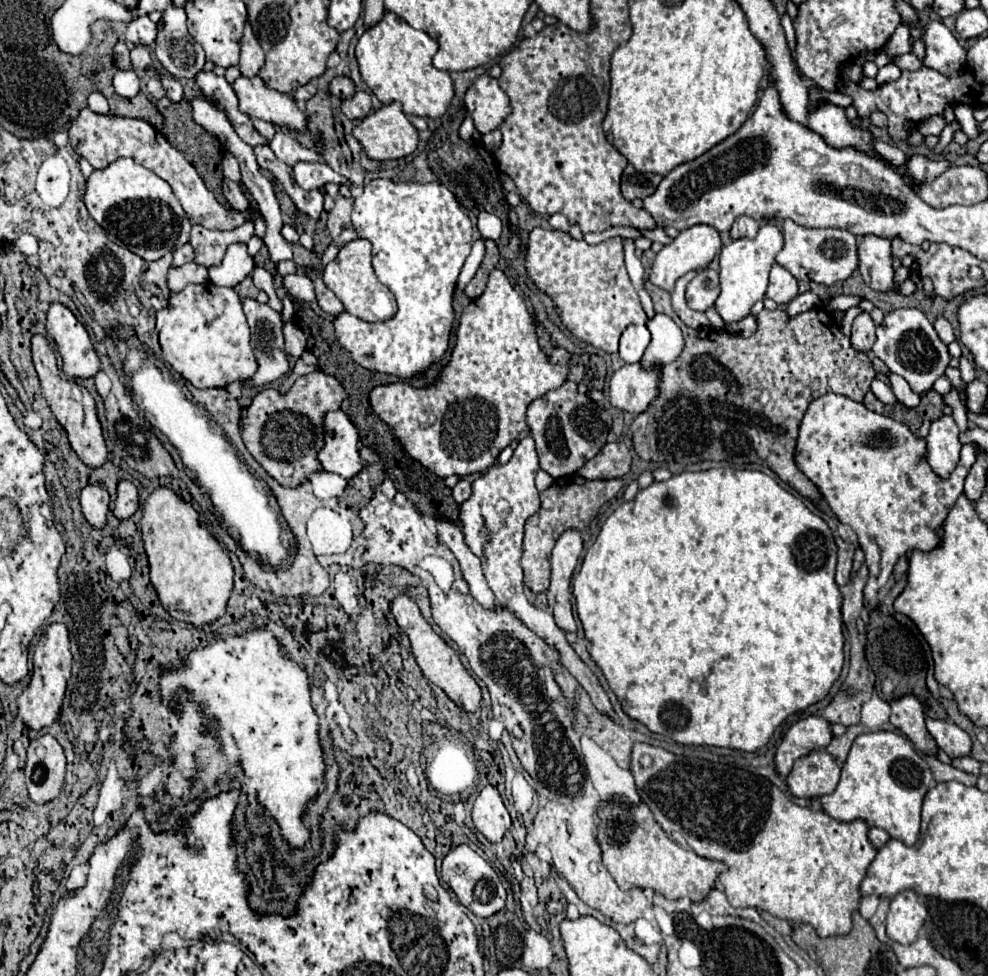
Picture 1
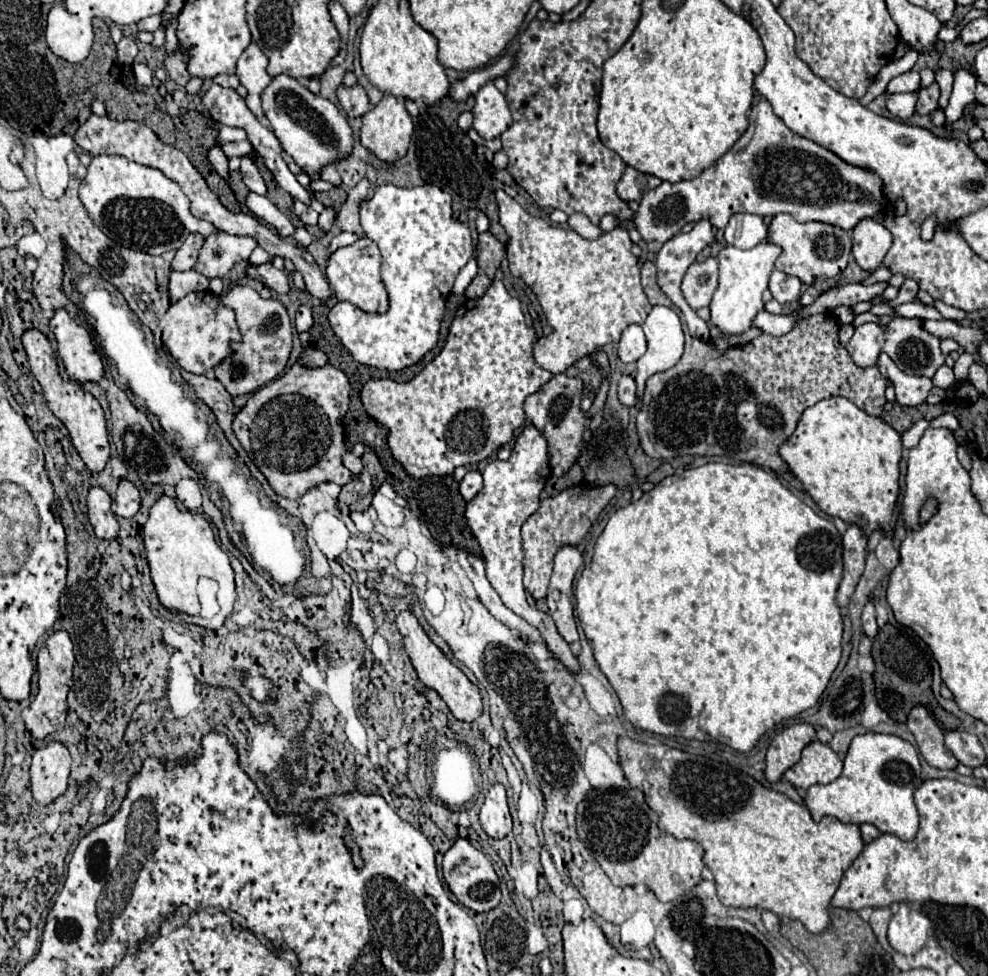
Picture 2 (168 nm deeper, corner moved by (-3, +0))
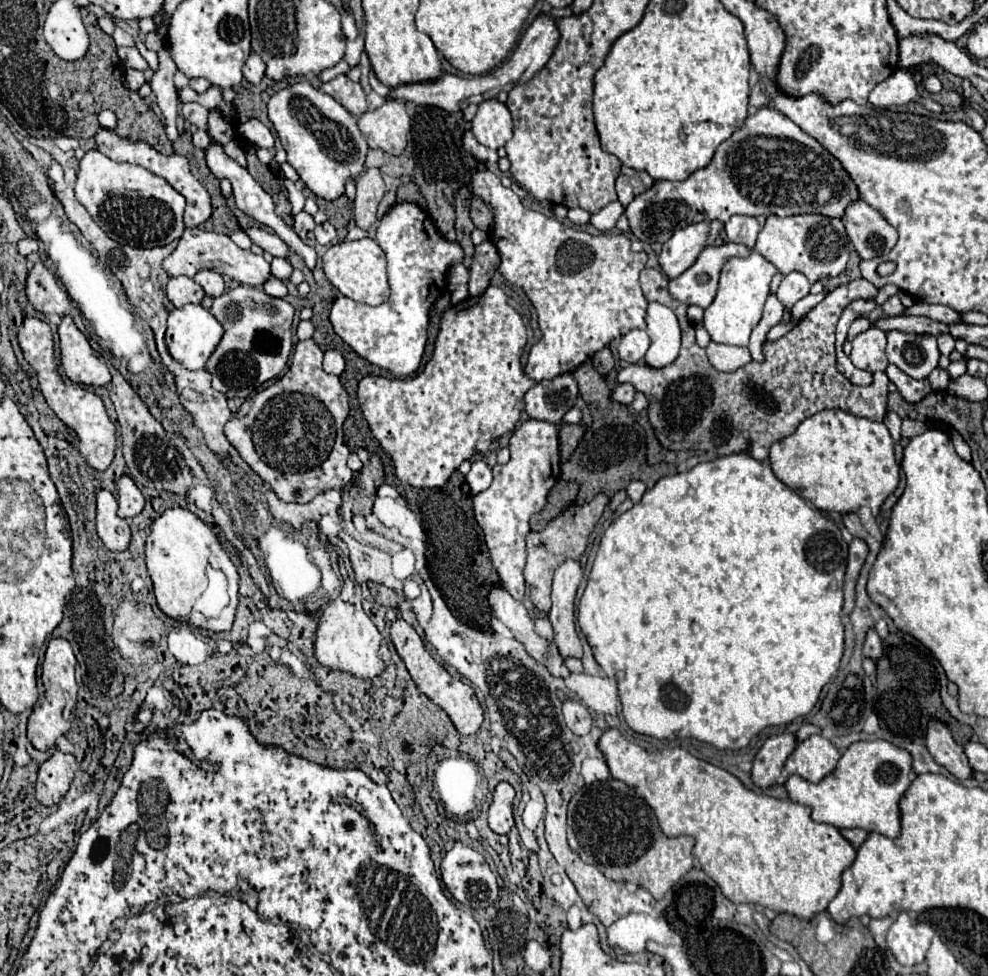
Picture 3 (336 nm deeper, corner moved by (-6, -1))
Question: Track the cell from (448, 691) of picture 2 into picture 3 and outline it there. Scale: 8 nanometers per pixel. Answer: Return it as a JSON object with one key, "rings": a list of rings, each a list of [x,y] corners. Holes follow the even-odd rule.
{"rings":[[[396,619],[390,627],[390,635],[392,635],[392,643],[398,651],[398,655],[402,657],[402,661],[406,663],[406,669],[410,671],[414,683],[418,685],[418,689],[428,695],[428,699],[432,703],[436,703],[438,707],[442,707],[448,717],[452,719],[452,723],[456,725],[456,729],[464,735],[470,735],[470,733],[476,733],[484,721],[484,711],[482,711],[482,705],[474,693],[474,689],[458,679],[454,679],[430,653],[428,649],[424,647],[424,641],[420,639],[420,635],[416,633],[416,629],[406,623],[404,619]]]}

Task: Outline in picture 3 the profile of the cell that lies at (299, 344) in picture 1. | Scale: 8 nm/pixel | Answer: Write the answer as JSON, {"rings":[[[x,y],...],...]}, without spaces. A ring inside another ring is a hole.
{"rings":[[[312,339],[300,341],[294,349],[292,365],[286,375],[268,385],[264,391],[256,393],[252,399],[246,399],[224,427],[226,439],[238,449],[240,457],[256,475],[270,483],[278,499],[288,503],[308,503],[318,493],[324,493],[326,489],[342,489],[352,479],[352,471],[346,465],[350,451],[344,445],[342,431],[342,423],[350,411],[348,393],[336,375],[328,375],[322,369],[322,355],[322,349]]]}

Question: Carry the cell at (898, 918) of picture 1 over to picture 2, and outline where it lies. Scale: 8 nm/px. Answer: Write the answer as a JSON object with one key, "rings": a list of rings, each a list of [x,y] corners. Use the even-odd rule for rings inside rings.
{"rings":[[[903,902],[899,904],[899,910],[893,914],[889,922],[887,940],[893,950],[905,956],[913,956],[925,946],[929,928],[931,928],[931,920]]]}

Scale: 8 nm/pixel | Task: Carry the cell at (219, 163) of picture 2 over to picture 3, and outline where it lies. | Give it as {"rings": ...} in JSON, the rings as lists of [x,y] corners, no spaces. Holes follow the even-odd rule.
{"rings":[[[196,129],[196,131],[194,131],[192,143],[194,143],[198,149],[202,149],[202,151],[206,151],[206,149],[210,149],[210,147],[214,145],[214,143],[212,143],[212,137],[210,137],[204,129]]]}

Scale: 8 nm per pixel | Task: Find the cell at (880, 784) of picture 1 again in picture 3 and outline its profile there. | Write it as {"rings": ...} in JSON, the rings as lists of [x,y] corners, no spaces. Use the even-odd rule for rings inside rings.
{"rings":[[[884,739],[858,741],[852,743],[834,773],[824,777],[820,783],[808,783],[798,775],[786,781],[786,789],[792,801],[812,809],[812,819],[816,823],[834,825],[838,829],[866,829],[878,831],[886,837],[898,837],[902,831],[900,799],[910,787],[912,775],[912,755]]]}

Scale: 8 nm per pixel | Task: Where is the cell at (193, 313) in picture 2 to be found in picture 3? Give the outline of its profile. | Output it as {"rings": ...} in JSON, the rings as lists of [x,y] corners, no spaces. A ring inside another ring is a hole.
{"rings":[[[188,303],[180,309],[172,309],[168,315],[168,329],[166,329],[168,351],[178,363],[182,363],[190,371],[202,369],[206,365],[206,361],[222,341],[222,335],[224,335],[224,327],[220,325],[220,321],[200,303]]]}

